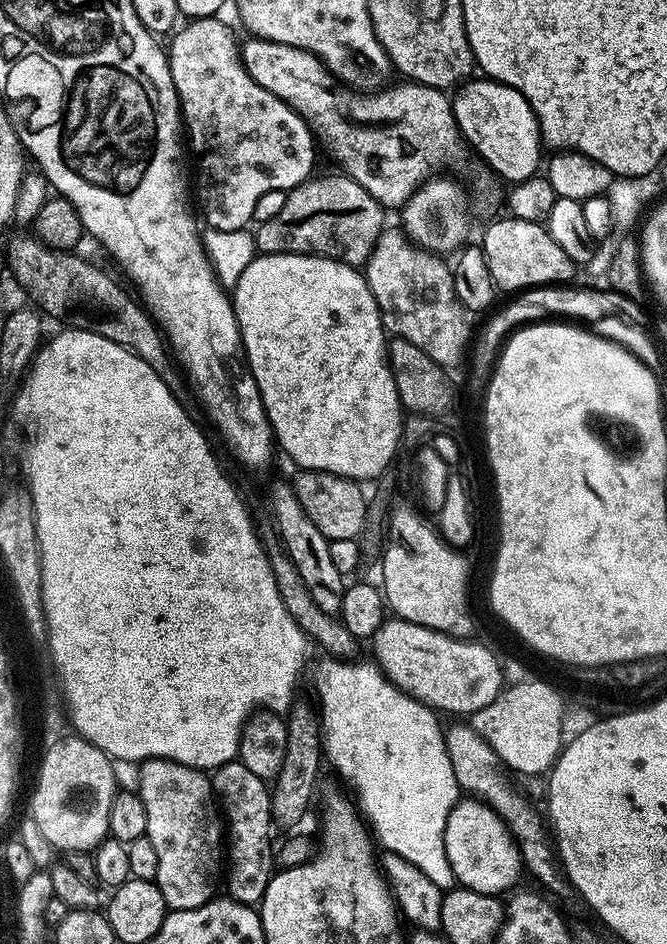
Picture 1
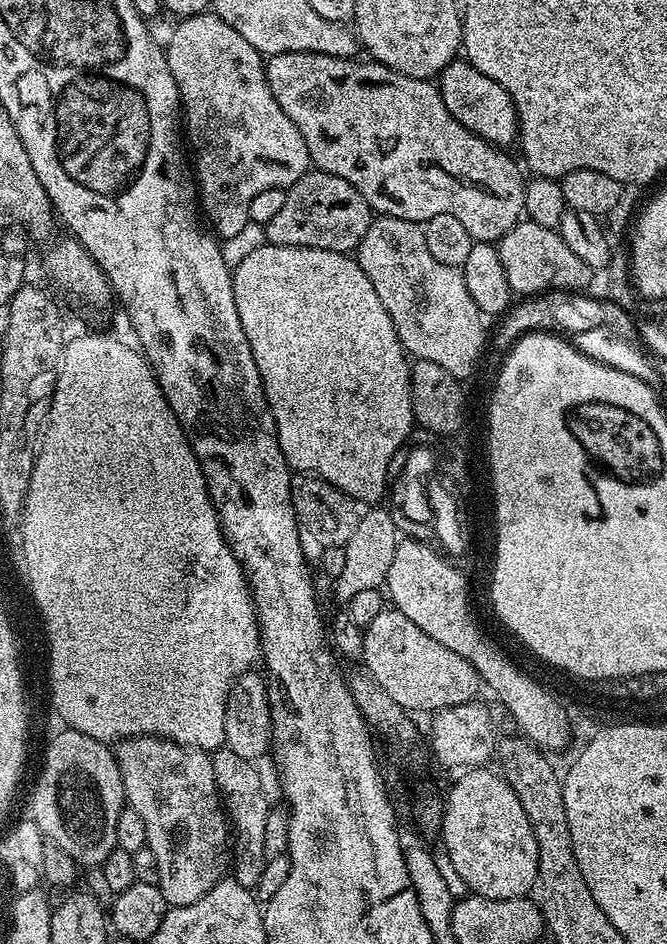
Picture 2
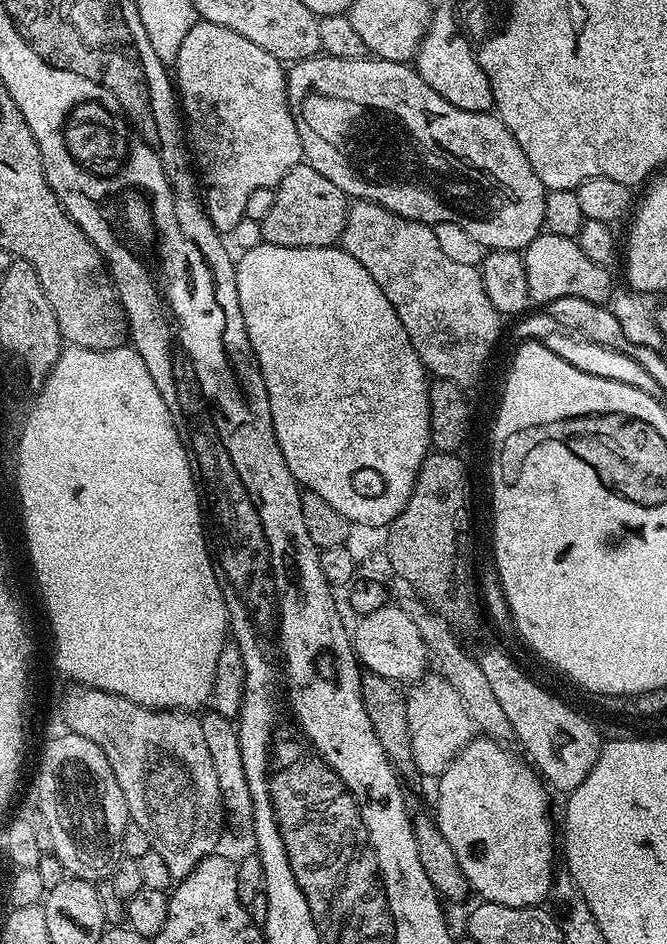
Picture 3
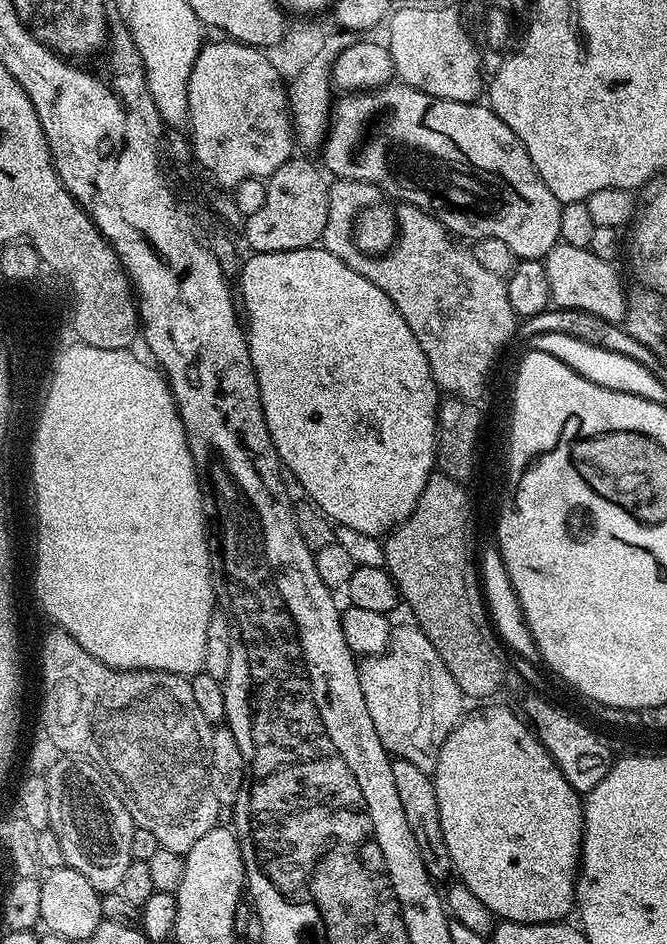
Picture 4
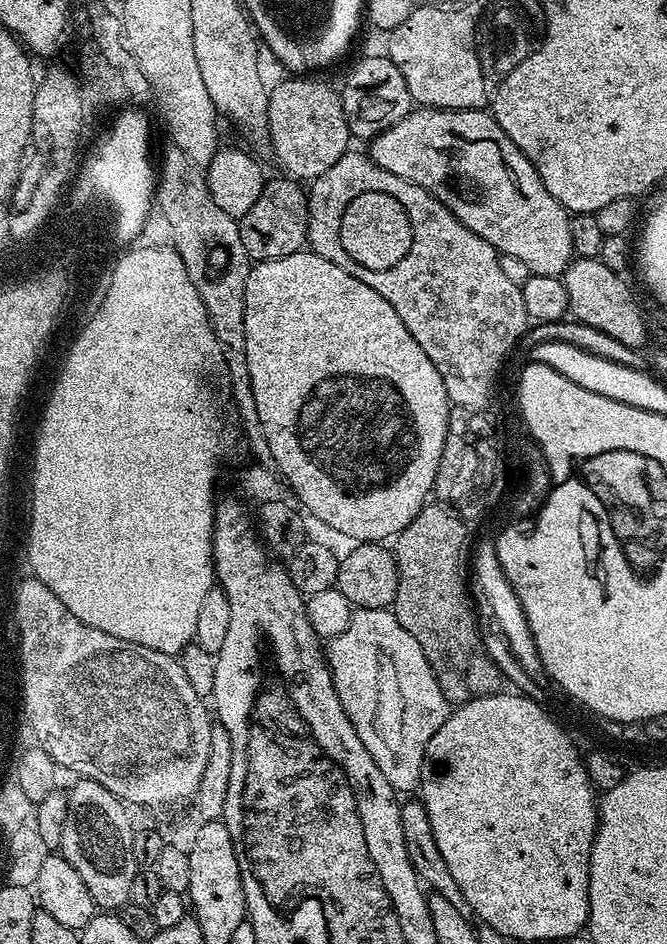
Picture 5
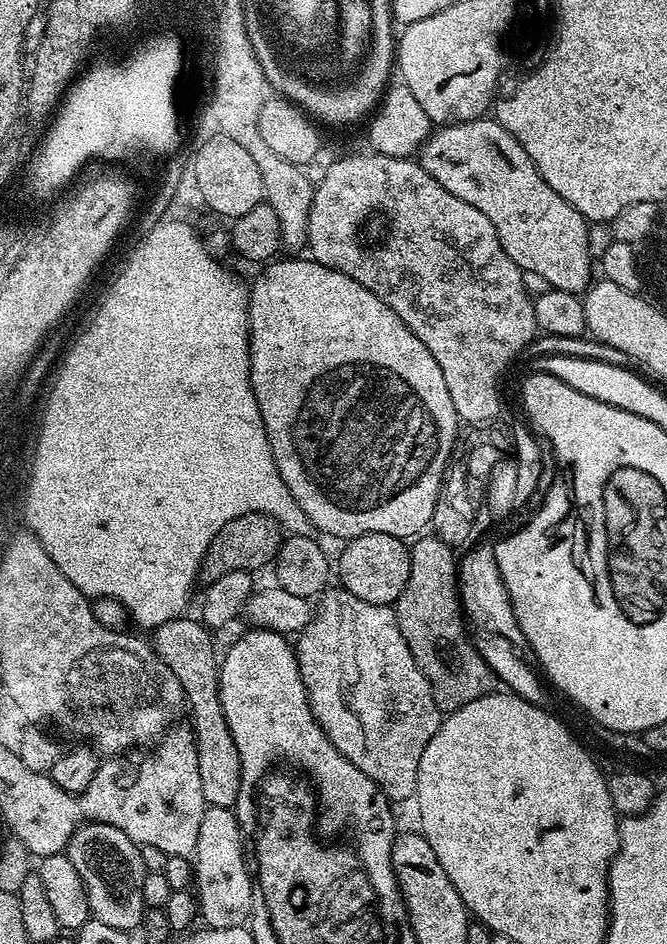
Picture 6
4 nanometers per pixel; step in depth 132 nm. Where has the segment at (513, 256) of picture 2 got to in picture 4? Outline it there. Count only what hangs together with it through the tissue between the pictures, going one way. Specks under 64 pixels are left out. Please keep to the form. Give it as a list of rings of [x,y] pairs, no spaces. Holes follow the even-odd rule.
[[[566,243],[555,244],[544,257],[546,282],[550,282],[552,304],[557,309],[576,308],[589,312],[611,324],[620,324],[626,314],[625,285],[620,285],[620,276],[613,265],[602,262],[592,253],[591,248],[579,248]]]

